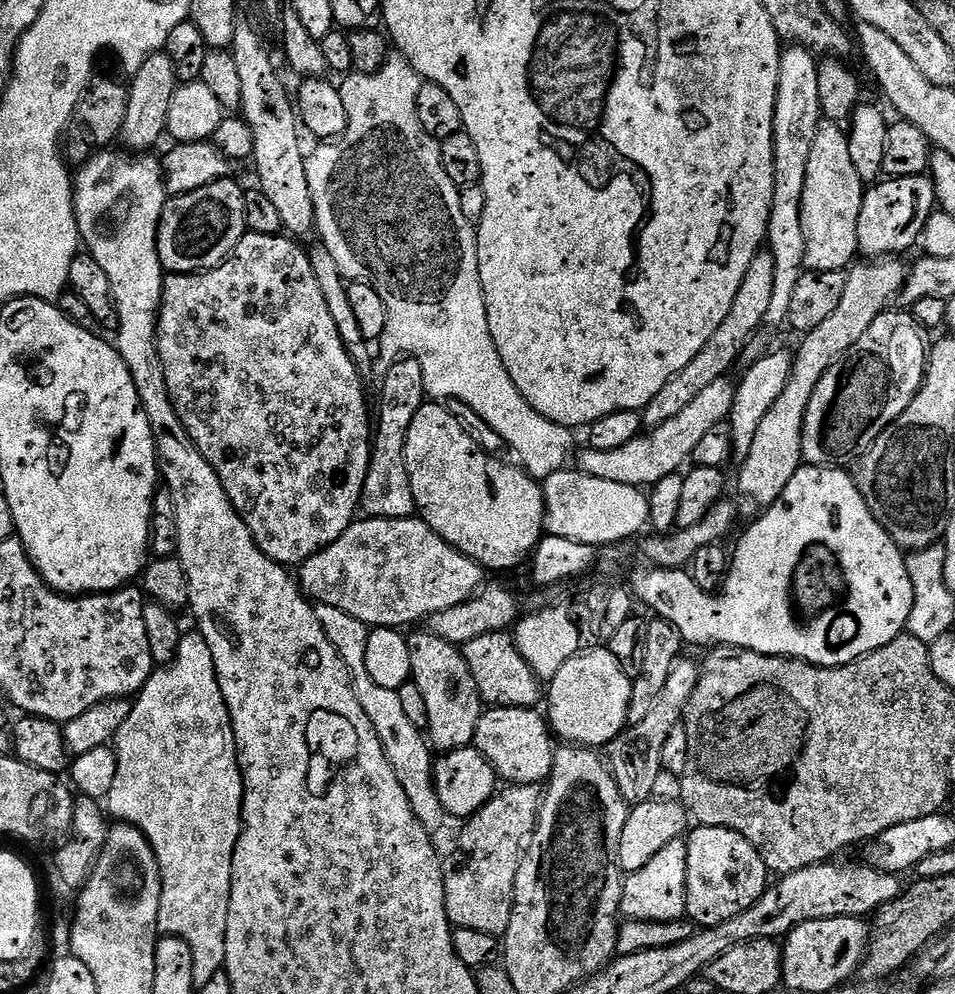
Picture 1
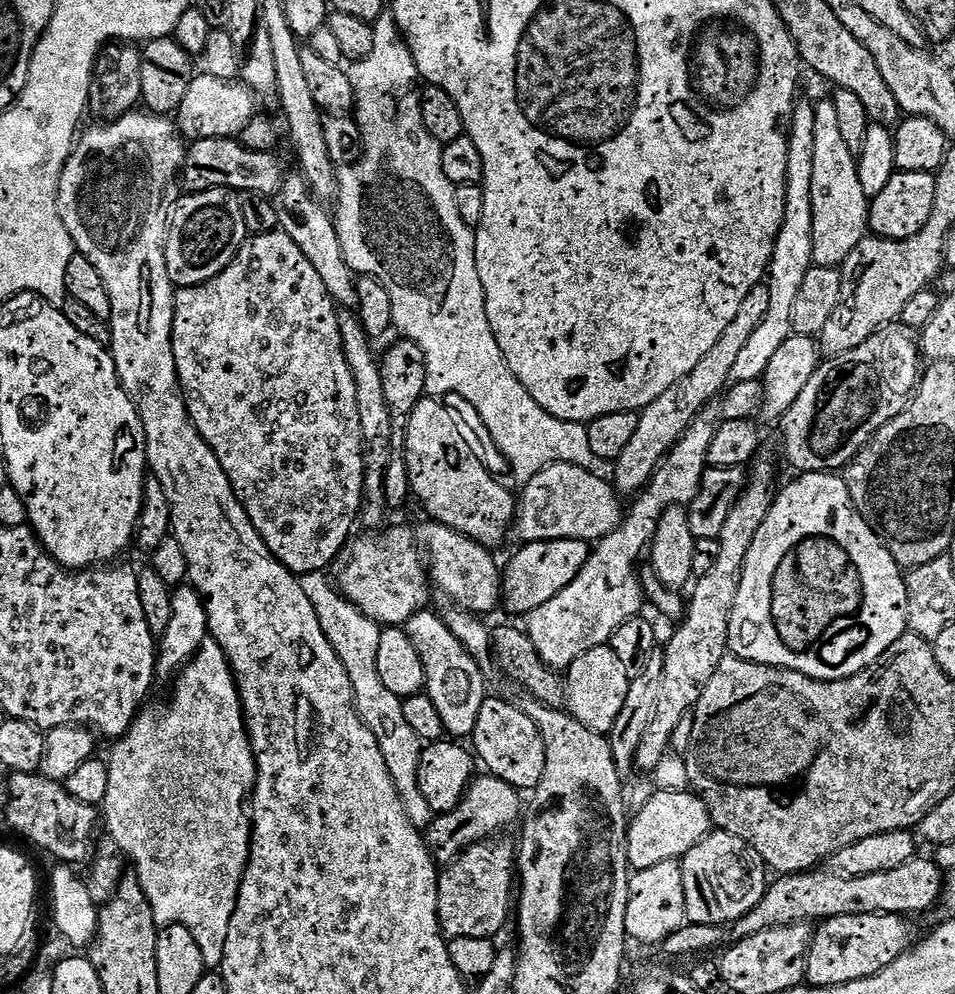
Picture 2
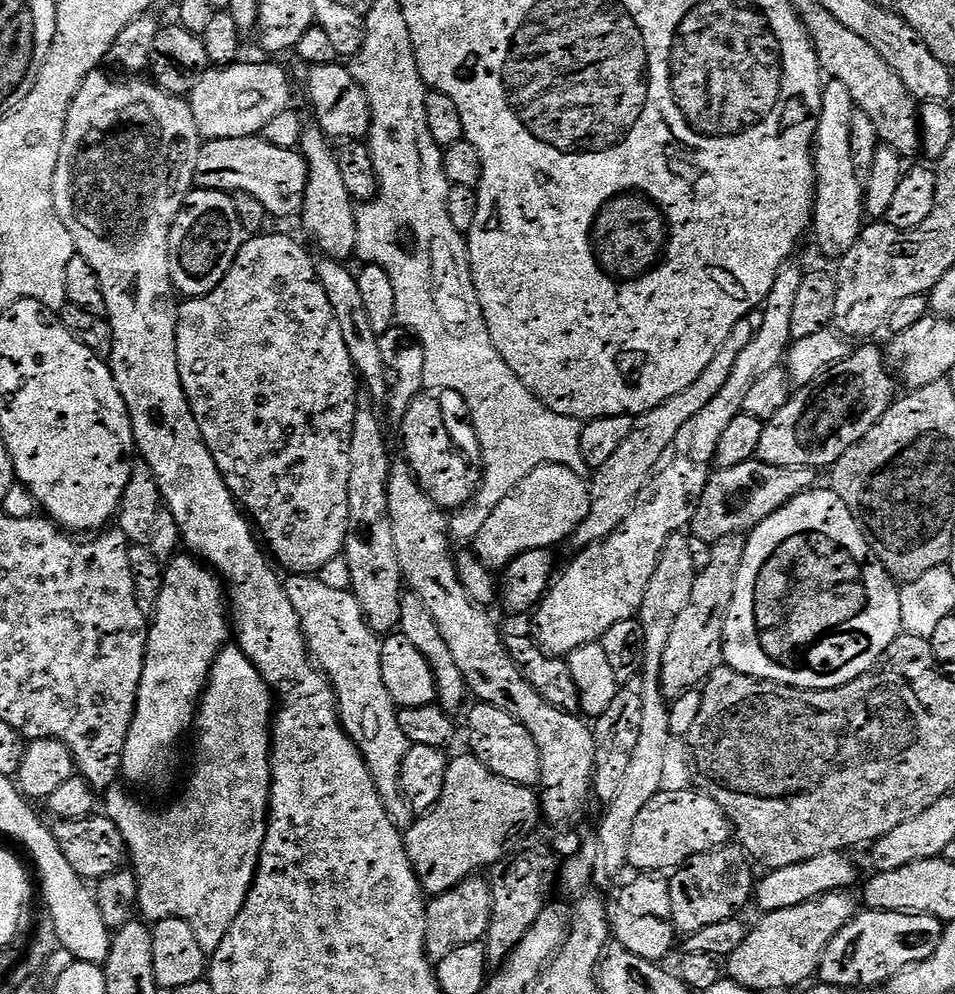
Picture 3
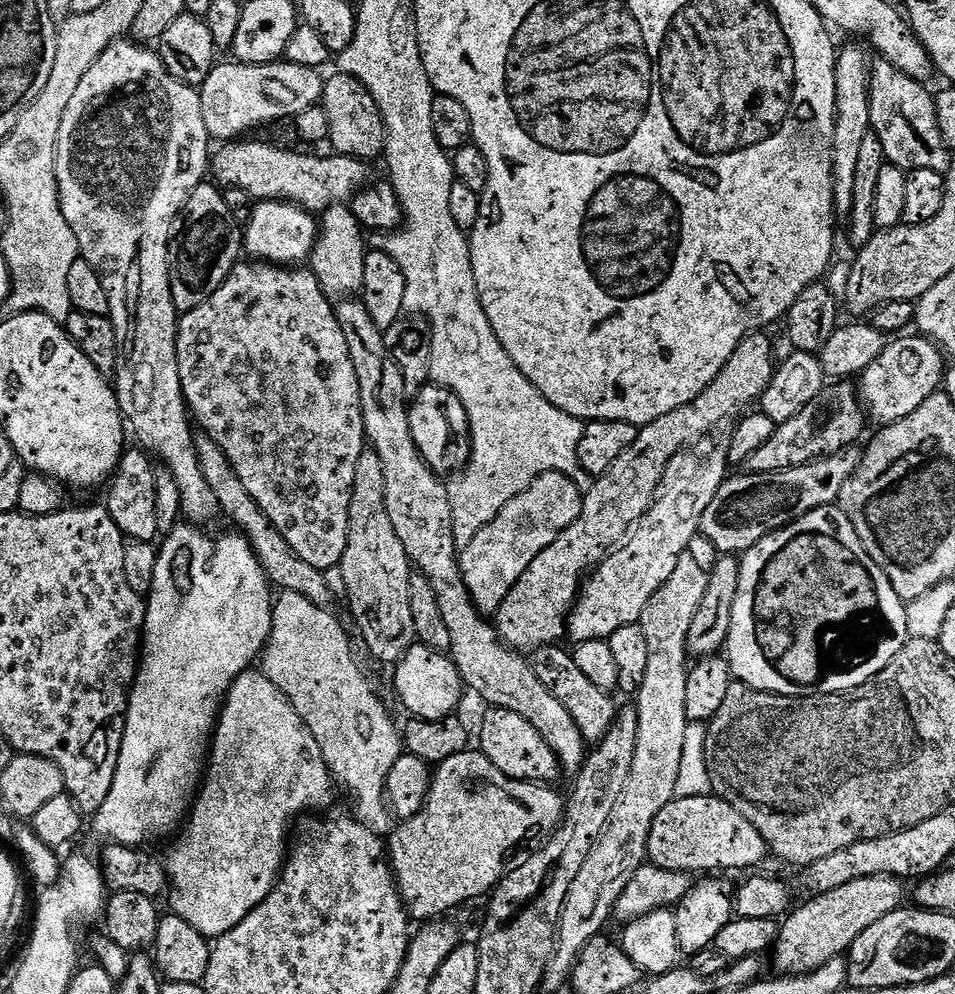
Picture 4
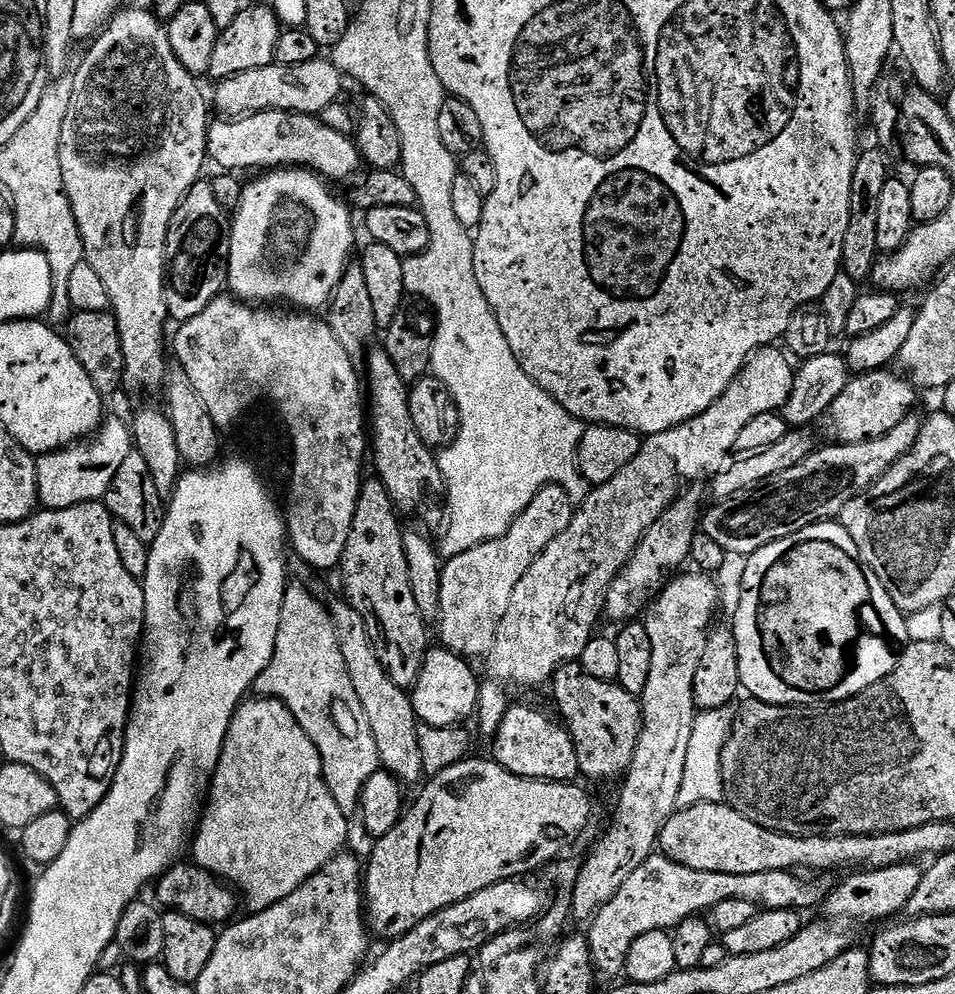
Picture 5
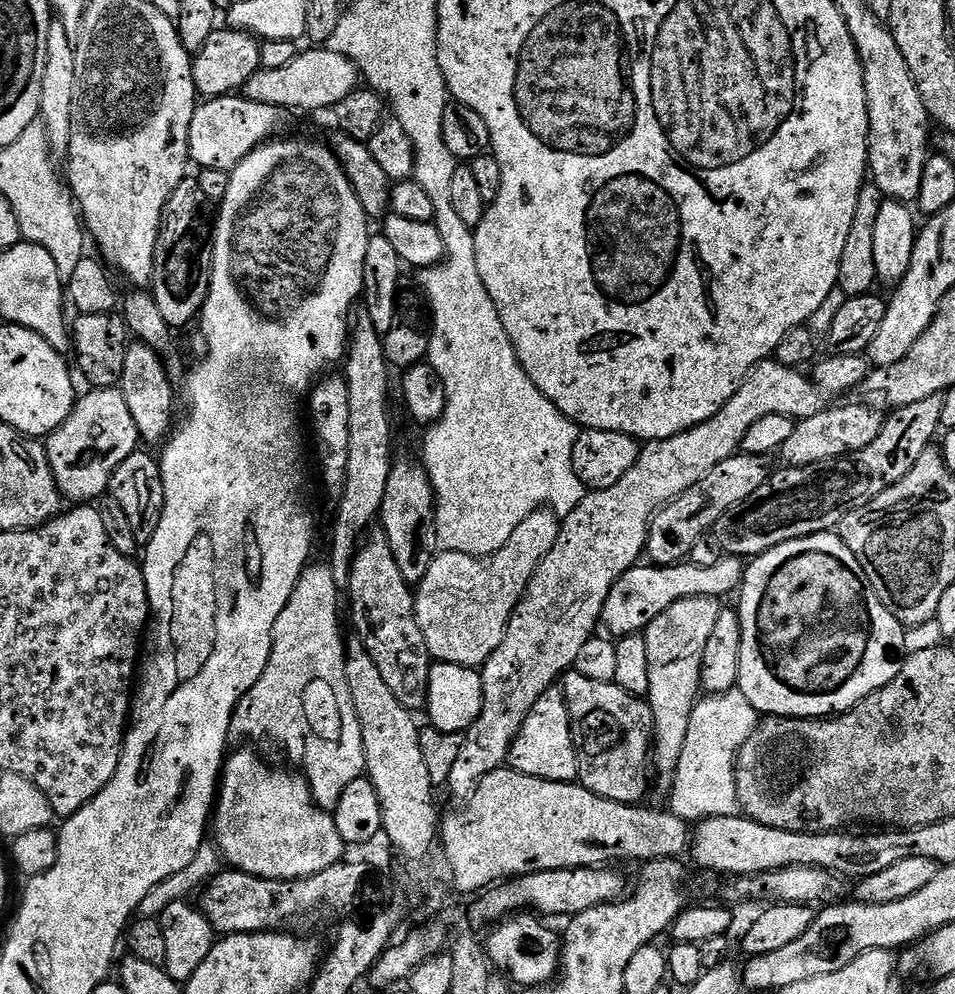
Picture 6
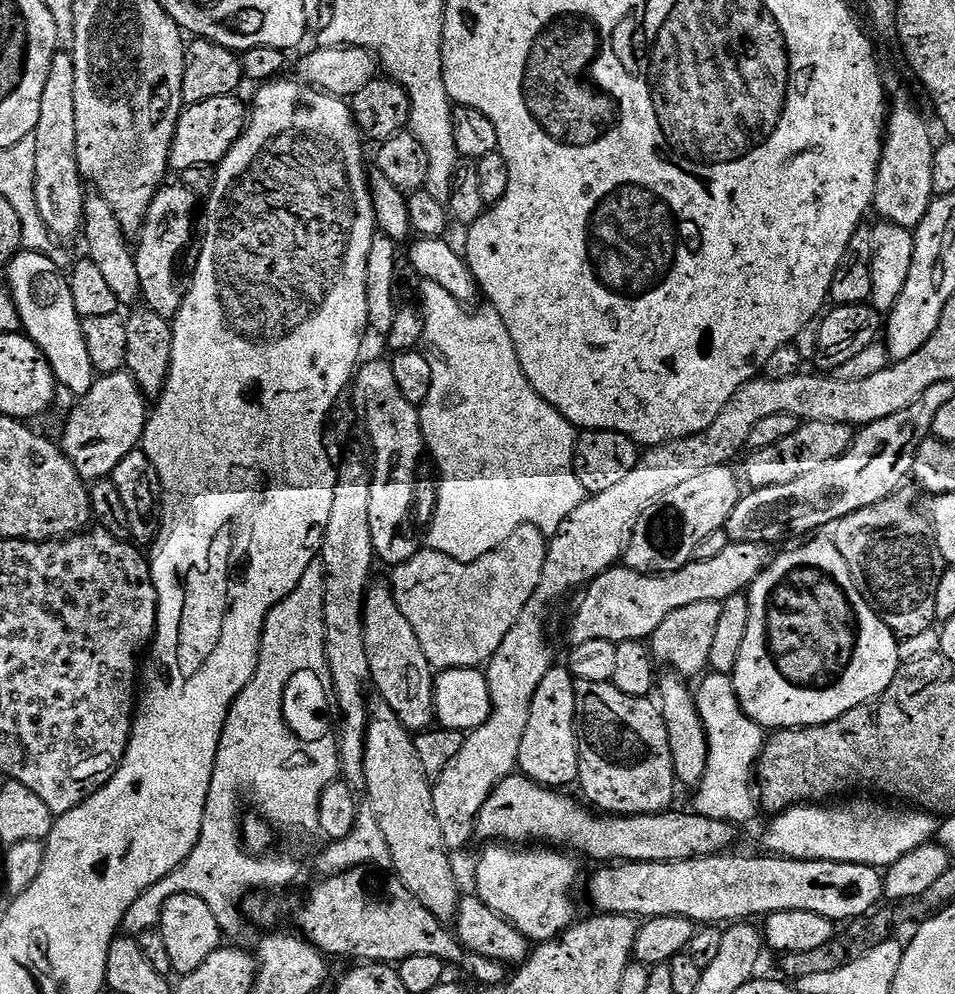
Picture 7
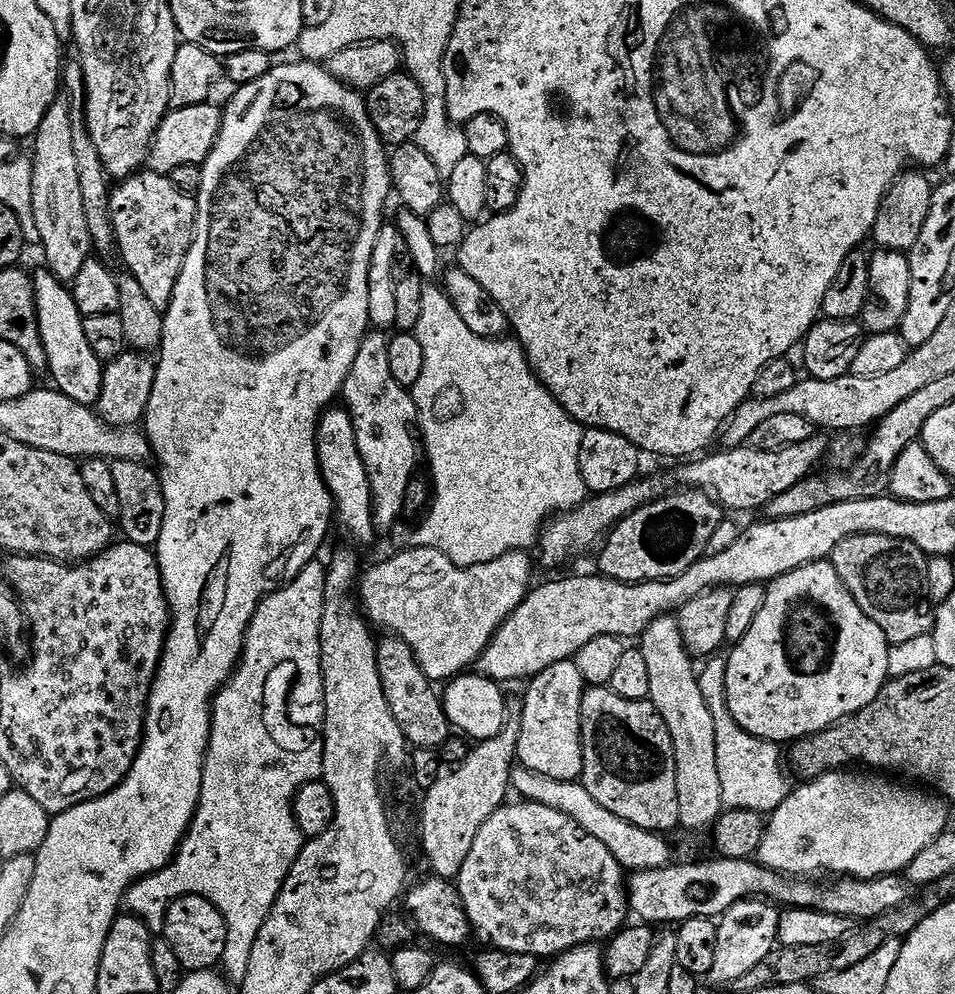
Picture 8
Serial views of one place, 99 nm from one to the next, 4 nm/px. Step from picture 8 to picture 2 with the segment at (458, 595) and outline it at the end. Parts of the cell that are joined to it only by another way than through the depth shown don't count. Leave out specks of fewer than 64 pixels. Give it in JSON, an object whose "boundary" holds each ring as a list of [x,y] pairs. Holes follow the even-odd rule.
{"boundary":[[[551,464],[523,485],[524,493],[518,496],[518,511],[514,521],[514,532],[521,536],[520,540],[580,539],[587,542],[599,542],[620,527],[622,508],[615,487],[608,484],[595,471],[579,468],[573,464]]]}

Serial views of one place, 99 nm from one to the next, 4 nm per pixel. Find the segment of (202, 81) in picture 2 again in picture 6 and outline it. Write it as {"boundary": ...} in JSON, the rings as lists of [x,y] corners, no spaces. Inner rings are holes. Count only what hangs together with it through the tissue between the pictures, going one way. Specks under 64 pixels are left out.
{"boundary":[[[312,46],[309,49],[309,52],[297,51],[294,62],[278,70],[261,68],[244,83],[242,94],[248,100],[274,106],[277,110],[297,108],[300,112],[320,112],[323,108],[335,109],[336,104],[361,83],[356,63],[342,54],[334,54],[327,46]]]}

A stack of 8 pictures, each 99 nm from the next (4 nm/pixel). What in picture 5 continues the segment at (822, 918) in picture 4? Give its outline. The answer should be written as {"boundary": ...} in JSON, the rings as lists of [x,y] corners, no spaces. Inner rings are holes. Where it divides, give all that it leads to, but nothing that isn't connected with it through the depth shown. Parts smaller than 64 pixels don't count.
{"boundary":[[[905,862],[875,870],[860,870],[852,874],[849,880],[842,881],[833,892],[831,889],[822,908],[830,915],[841,916],[844,920],[888,922],[899,917],[907,909],[910,898],[914,898],[914,890],[918,890],[918,882],[922,882],[923,877],[921,865],[916,862]]]}

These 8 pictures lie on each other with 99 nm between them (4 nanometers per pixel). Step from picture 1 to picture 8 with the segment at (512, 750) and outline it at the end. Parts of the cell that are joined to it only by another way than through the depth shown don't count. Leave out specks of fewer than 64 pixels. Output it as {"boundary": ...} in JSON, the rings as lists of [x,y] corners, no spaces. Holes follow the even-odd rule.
{"boundary":[[[575,659],[554,662],[546,670],[527,681],[528,689],[524,692],[524,709],[518,712],[520,733],[518,734],[518,750],[516,758],[519,767],[534,770],[534,774],[542,774],[545,778],[554,778],[554,782],[579,781],[584,774],[584,751],[582,750],[582,698],[586,685],[582,678],[582,670],[578,670]]]}

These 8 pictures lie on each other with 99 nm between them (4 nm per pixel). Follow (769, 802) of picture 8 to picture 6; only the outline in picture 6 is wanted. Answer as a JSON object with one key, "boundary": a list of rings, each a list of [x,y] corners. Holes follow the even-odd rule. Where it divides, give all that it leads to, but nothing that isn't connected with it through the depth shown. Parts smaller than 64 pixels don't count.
{"boundary":[[[739,686],[726,690],[722,694],[701,695],[690,714],[690,730],[686,730],[686,742],[682,746],[682,758],[678,758],[676,775],[670,780],[672,784],[670,811],[675,816],[689,822],[699,822],[706,818],[735,816],[740,812],[736,790],[736,759],[740,753],[740,747],[744,745],[746,738],[750,738],[757,723],[758,714],[754,706],[750,706],[746,694],[742,694]]]}

